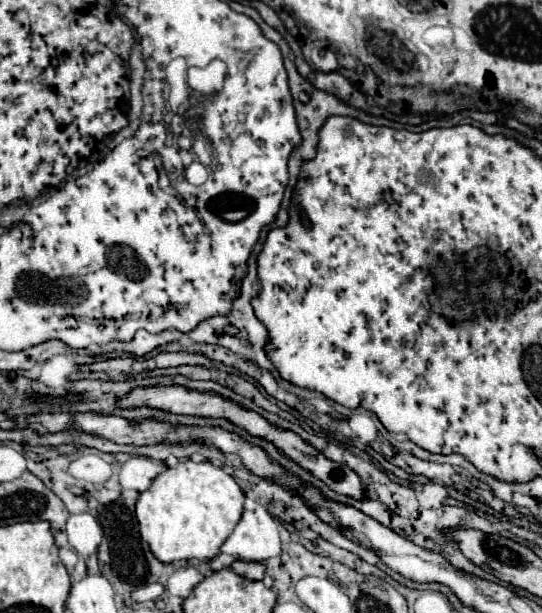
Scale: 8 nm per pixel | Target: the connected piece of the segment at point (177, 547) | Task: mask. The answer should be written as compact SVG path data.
M179 462L175 468L167 468L161 472L149 490L141 492L137 500L137 520L139 520L139 532L141 538L149 544L155 558L163 564L171 564L175 560L213 560L219 554L221 544L227 540L227 536L237 526L241 514L243 514L243 492L237 486L237 482L225 474L221 468L209 464L209 462Z

